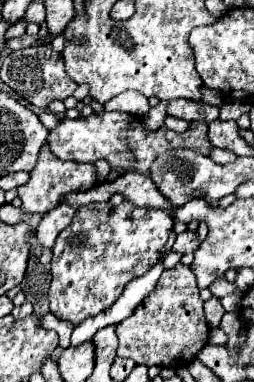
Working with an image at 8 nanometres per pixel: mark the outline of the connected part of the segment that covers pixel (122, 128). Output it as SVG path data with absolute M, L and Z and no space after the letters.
M102 112L98 116L80 116L76 120L62 118L62 122L48 132L46 144L60 160L74 160L74 162L96 162L104 158L112 168L124 168L126 172L140 172L148 174L152 160L156 160L160 154L172 148L192 148L196 152L208 154L210 142L208 142L208 124L192 122L192 128L184 134L178 134L168 128L160 128L158 132L146 132L142 126L142 120L132 114L124 112Z

